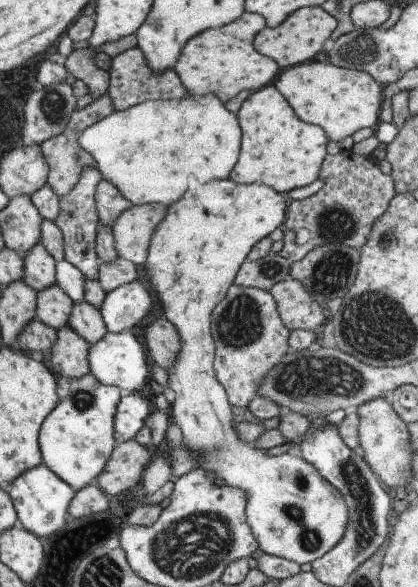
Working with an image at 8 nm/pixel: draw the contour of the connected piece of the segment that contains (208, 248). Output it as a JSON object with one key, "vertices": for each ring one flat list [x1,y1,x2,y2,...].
{"vertices":[[189,180,187,186,189,186,189,188,185,190,185,194,183,194,175,204,167,206,163,220,159,222,159,226,155,226,155,230,153,230,153,234,151,234,149,246,147,246,147,258,145,258,145,264,143,264,145,272,147,272,147,278,149,278,147,285,157,294,159,306,162,304,163,308,161,308,161,312,163,312,167,321,171,322,172,326,175,326,175,330,179,332,179,352,177,352,179,356,175,358,171,370,167,370,166,372,168,375,167,386,169,390,172,390,173,394,175,394,175,401,171,404,170,422,181,430,181,444,183,444,183,450,187,448,187,450,191,450,191,452,197,452,197,454,199,454,199,460,203,460,203,462,199,462,197,469,207,470,207,474,213,474,213,480,218,483,222,481,223,483,221,484,223,484,223,486,229,486,229,488,235,488,235,490,243,490,243,492,245,492,245,522,247,522,251,534,255,536,257,548,267,555,283,558,295,562,297,565,310,564,315,558,319,558,319,556,325,554,327,550,331,550,331,548,333,548,333,546,343,537,345,526,347,526,347,508,345,508,345,502,343,502,343,498,341,498,339,492,319,475,319,472,315,470,315,466,311,466,305,459,292,456,288,452,277,456,270,456,266,453,267,450,259,450,259,448,255,448,254,444,241,442,241,440,239,440,239,436,237,436,237,432,235,432,235,420,233,419,234,416,231,412,231,406,226,400,225,390,223,390,223,386,220,386,219,382,215,380,215,372,213,372,212,368,213,342,209,332,209,316,211,316,211,310,221,302,223,294,225,294,227,288,231,286,231,282,233,282,233,278,235,278,235,272,239,270,239,266,241,266,241,262,245,260,247,252,249,252,259,240,267,237,274,229,278,229,278,226,283,222,283,218,285,218,286,205,283,201,283,196,280,196,273,188,265,186,265,184,233,184,231,180,221,180,221,182,207,182,207,184,195,184,195,186,191,186,191,180]]}

